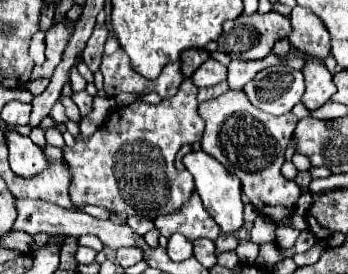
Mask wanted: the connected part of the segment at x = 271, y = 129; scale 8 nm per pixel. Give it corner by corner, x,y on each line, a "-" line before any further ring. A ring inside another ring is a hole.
227,91
217,99
201,103
201,117
205,121
205,133
201,139
203,151
207,151
207,155
211,155
213,159
219,159
219,163
223,163
233,175
237,175
241,179
243,193
255,207
259,207
257,211
277,223
275,243
283,249
293,247
299,237
299,231
289,227
289,215
293,215
293,207
301,191
295,181
287,181
285,177
281,177
281,165
283,153
293,137
293,129
299,119
293,113
279,117
267,115
265,111
259,111
259,107
255,107
247,99
247,95
235,91
-
265,207
283,207
283,209
265,209

